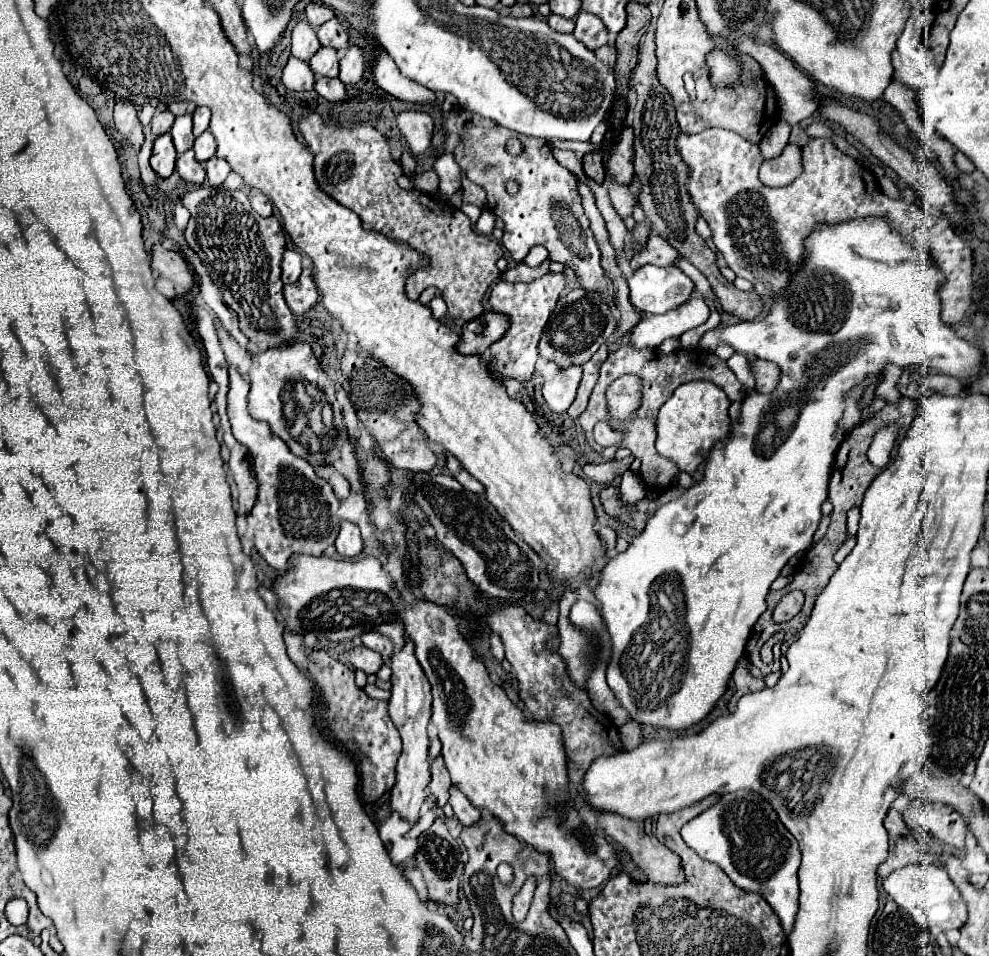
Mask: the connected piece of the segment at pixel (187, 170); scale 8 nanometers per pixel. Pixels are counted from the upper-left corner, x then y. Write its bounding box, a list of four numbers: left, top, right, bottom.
[175,151,205,185]

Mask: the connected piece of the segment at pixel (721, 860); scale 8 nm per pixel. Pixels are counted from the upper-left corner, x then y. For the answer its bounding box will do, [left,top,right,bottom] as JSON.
[681,791,801,935]

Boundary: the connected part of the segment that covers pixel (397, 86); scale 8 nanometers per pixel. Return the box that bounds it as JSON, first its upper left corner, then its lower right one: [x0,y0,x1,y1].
[373,53,435,103]

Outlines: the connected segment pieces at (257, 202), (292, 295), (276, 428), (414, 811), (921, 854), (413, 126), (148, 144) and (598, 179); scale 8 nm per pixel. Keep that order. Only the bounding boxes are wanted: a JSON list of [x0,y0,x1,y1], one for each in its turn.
[[249,193,273,217],[283,267,317,316],[249,343,325,465],[389,641,431,825],[879,807,935,877],[397,109,433,155],[139,125,157,189],[583,153,605,183]]

